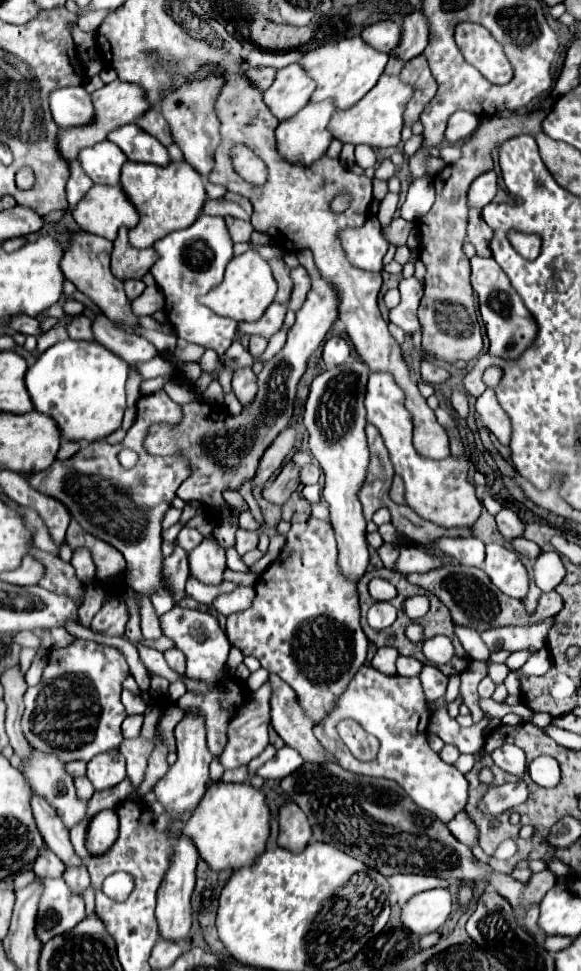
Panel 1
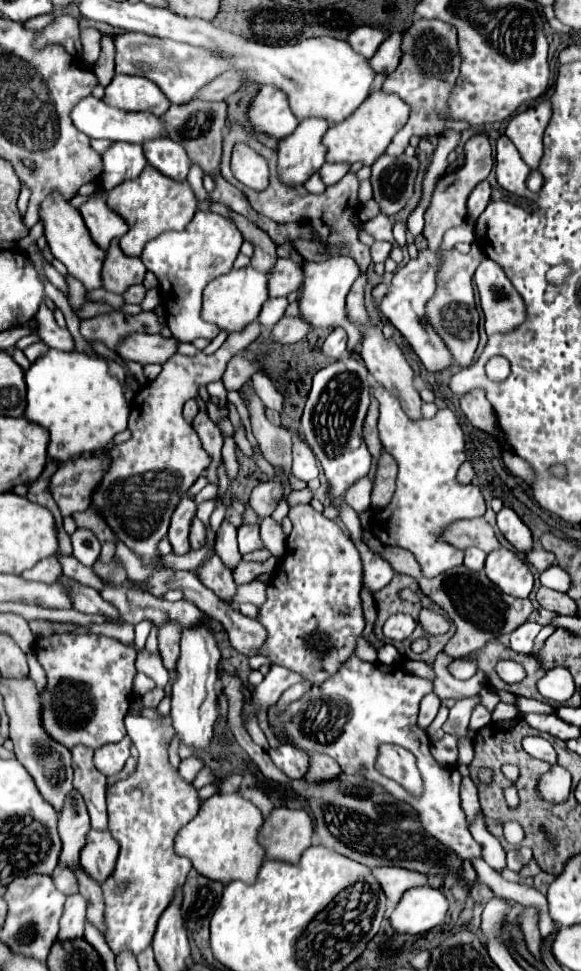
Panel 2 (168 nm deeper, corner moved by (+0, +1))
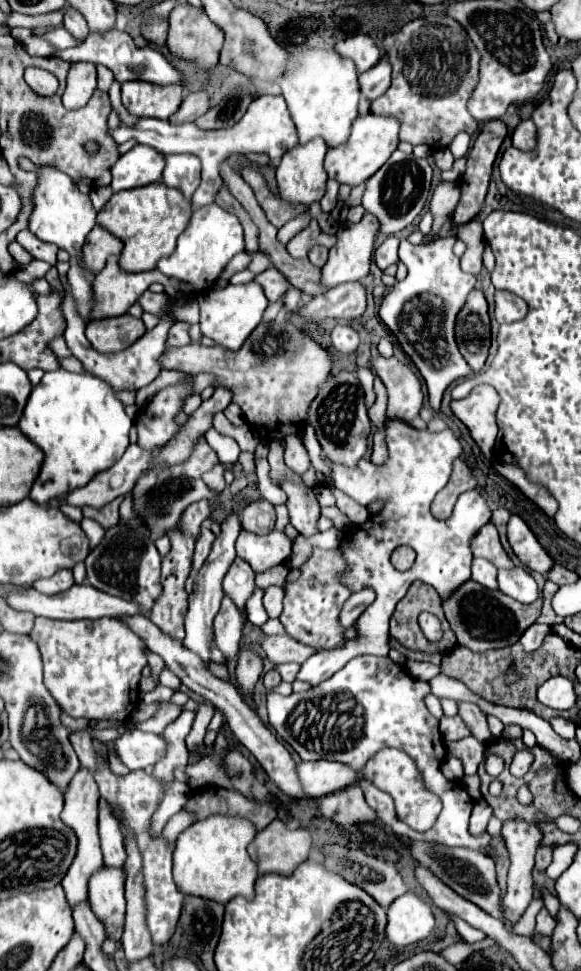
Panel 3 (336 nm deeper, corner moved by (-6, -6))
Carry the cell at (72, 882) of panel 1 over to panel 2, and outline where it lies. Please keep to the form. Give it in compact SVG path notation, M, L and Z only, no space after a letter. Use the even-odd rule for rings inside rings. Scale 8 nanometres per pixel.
M69 895L65 903L65 913L61 917L61 931L59 931L59 941L65 939L75 939L83 937L83 923L85 923L85 911L87 911L87 901L83 895Z

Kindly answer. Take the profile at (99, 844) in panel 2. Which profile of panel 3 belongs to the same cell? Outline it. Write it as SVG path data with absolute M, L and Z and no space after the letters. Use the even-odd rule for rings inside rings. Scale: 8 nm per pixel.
M101 866L89 880L89 904L93 904L93 912L105 926L107 938L121 940L121 928L125 922L125 872L123 868L107 868Z

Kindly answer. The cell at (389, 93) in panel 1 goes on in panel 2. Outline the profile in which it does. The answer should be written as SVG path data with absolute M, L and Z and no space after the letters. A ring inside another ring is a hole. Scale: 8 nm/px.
M383 89L373 91L363 105L339 125L329 125L327 133L323 135L323 143L327 145L327 161L329 163L355 163L361 161L363 165L373 165L377 157L385 153L395 133L407 123L409 105L395 93L383 93Z

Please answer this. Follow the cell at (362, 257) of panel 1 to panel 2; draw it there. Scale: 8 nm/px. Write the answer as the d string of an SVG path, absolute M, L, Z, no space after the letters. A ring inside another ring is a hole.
M375 241L371 245L371 257L373 257L373 263L379 263L379 261L385 261L389 257L389 251L391 251L391 243L387 241Z

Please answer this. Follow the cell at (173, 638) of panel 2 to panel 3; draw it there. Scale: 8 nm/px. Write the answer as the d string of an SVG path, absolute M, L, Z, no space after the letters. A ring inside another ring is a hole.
M173 528L173 532L169 532L169 540L171 540L171 548L169 552L161 558L161 584L163 584L163 592L157 598L157 604L153 606L149 618L167 634L171 634L173 638L183 640L185 638L185 628L183 628L183 620L185 620L185 612L187 612L187 592L185 592L185 580L189 576L191 570L191 558L193 558L193 546L195 546L195 538L181 532L179 528Z

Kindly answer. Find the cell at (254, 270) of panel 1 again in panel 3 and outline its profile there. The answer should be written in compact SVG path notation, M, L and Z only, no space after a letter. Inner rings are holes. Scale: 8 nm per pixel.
M257 282L249 284L239 284L233 286L229 284L227 288L211 288L209 292L201 292L197 296L199 306L201 306L201 332L203 336L211 338L215 344L227 348L227 350L239 350L245 338L253 332L253 328L261 322L261 316L269 304L269 300L263 294L263 288Z

